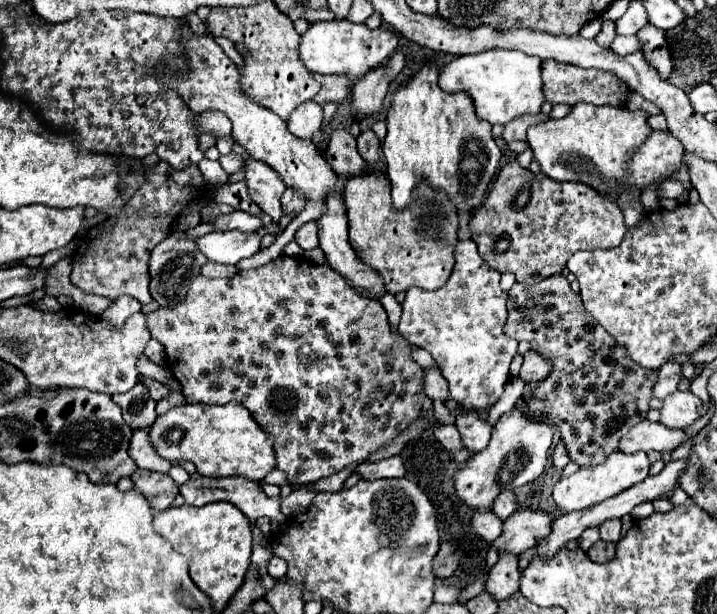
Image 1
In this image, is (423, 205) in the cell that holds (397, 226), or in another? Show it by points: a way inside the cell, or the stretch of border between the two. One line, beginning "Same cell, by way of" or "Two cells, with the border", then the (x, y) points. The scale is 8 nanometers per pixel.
Same cell, by way of (415, 222)

